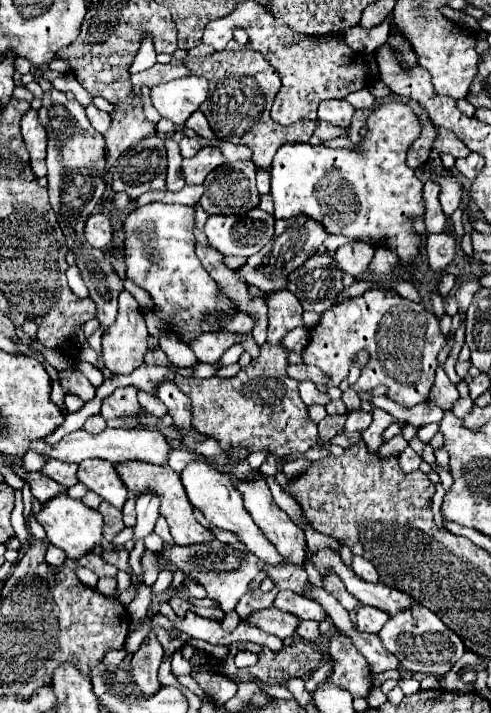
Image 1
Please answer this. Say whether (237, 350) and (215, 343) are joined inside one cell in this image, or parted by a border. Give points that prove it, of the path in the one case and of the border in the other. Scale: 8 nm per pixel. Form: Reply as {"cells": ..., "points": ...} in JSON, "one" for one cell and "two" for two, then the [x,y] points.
{"cells":"two","points":[[217,364],[217,362],[220,362],[220,359],[229,348],[236,344],[241,344]]}

